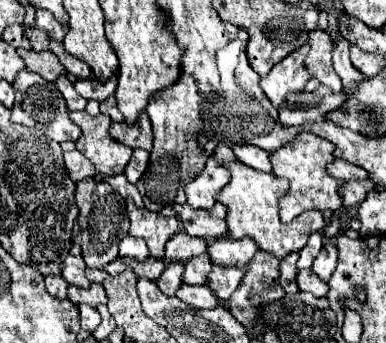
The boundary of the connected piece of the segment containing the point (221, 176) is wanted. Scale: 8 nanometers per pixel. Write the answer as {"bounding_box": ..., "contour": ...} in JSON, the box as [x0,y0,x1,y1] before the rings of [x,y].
{"bounding_box":[185,144,237,208],"contour":[[[221,144],[215,148],[213,156],[209,156],[205,164],[205,170],[185,186],[187,202],[193,208],[213,208],[219,190],[231,180],[231,172],[225,164],[233,160],[237,158],[229,146]]]}

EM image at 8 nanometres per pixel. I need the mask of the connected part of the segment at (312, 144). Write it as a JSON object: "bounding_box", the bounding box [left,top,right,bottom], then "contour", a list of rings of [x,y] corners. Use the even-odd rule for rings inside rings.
{"bounding_box":[273,132,343,222],"contour":[[[301,132],[295,136],[293,142],[273,152],[273,174],[289,180],[289,192],[281,200],[281,214],[279,214],[281,222],[291,222],[305,210],[333,210],[335,212],[343,206],[343,198],[339,194],[341,180],[327,174],[327,164],[335,160],[333,150],[335,150],[333,142],[311,132]]]}

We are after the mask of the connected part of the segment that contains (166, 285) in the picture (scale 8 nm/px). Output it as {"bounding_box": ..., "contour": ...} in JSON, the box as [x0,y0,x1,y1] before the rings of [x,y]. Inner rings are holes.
{"bounding_box":[157,260,183,296],"contour":[[[173,260],[173,262],[167,262],[167,268],[163,270],[163,274],[157,278],[157,286],[161,288],[161,292],[165,296],[173,296],[175,290],[183,284],[181,282],[181,272],[183,272],[183,264]]]}

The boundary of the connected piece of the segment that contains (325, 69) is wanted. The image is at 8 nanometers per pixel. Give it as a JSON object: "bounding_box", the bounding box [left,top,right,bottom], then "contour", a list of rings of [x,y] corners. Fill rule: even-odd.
{"bounding_box":[305,30,343,94],"contour":[[[313,30],[309,32],[309,54],[305,58],[305,70],[317,78],[323,86],[329,86],[335,94],[343,90],[341,78],[333,68],[331,54],[333,54],[333,42],[325,30]]]}

